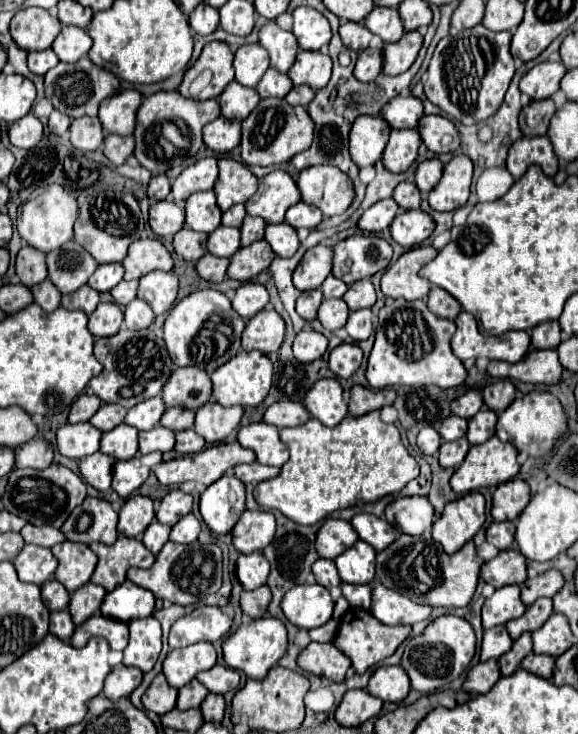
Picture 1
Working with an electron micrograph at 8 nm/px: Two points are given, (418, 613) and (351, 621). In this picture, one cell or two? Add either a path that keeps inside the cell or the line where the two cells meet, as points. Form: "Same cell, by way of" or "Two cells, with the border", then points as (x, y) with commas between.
Two cells, with the border (369, 611), (372, 613), (372, 616), (376, 618), (376, 620), (378, 620), (378, 622), (387, 624), (388, 626), (410, 625), (412, 627)

